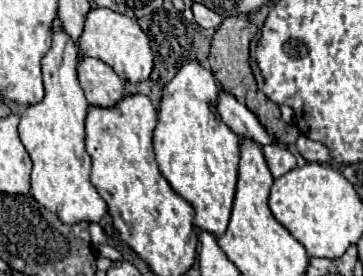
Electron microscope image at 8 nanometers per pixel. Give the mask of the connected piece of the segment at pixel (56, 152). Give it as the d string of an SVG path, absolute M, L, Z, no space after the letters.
M56 18L52 22L52 46L42 58L46 96L42 102L26 108L18 126L20 140L34 162L30 194L64 224L100 222L108 210L106 202L90 182L90 156L84 148L84 118L88 112L88 100L78 84L76 64L78 48L64 32L60 18Z

